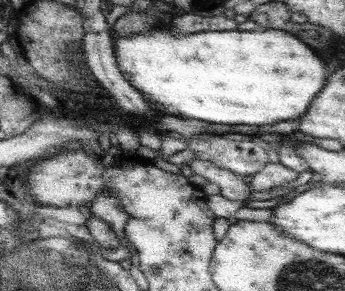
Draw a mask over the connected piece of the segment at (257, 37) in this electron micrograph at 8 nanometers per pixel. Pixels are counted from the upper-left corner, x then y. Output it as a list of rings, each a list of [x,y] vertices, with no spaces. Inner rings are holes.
[[[165,27],[161,28],[151,28],[147,32],[141,32],[140,34],[133,34],[132,36],[126,37],[114,37],[113,41],[113,53],[114,60],[116,60],[116,68],[118,68],[118,72],[122,74],[122,78],[126,79],[140,94],[144,94],[146,98],[150,98],[150,100],[154,100],[162,110],[168,110],[170,114],[180,114],[180,116],[184,116],[184,118],[194,118],[194,120],[202,120],[202,122],[214,122],[214,124],[250,124],[250,126],[262,126],[262,124],[274,124],[280,121],[294,121],[294,118],[298,118],[300,114],[304,114],[306,112],[306,108],[308,108],[308,104],[310,104],[310,100],[314,98],[323,89],[324,83],[326,81],[326,68],[324,68],[324,62],[322,62],[322,58],[318,58],[316,56],[316,52],[314,52],[314,56],[312,56],[312,50],[304,44],[304,42],[300,42],[300,40],[296,40],[294,36],[290,36],[290,34],[286,34],[286,32],[282,32],[282,30],[272,30],[272,29],[264,29],[264,30],[254,30],[254,31],[239,31],[238,28],[230,31],[216,31],[216,32],[193,32],[192,34],[179,34],[178,36],[174,36],[170,34]]]

